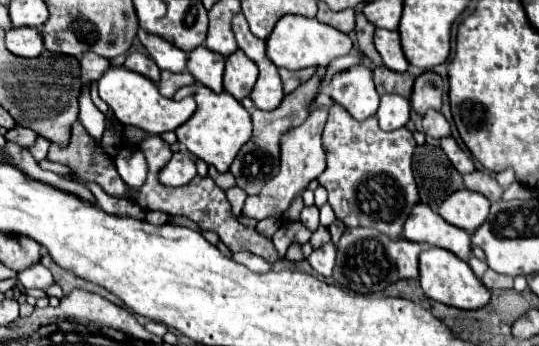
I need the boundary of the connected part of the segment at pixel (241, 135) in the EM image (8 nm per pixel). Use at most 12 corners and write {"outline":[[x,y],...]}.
{"outline":[[200,82],[180,88],[198,108],[176,128],[194,156],[228,172],[252,134],[248,110]]}

